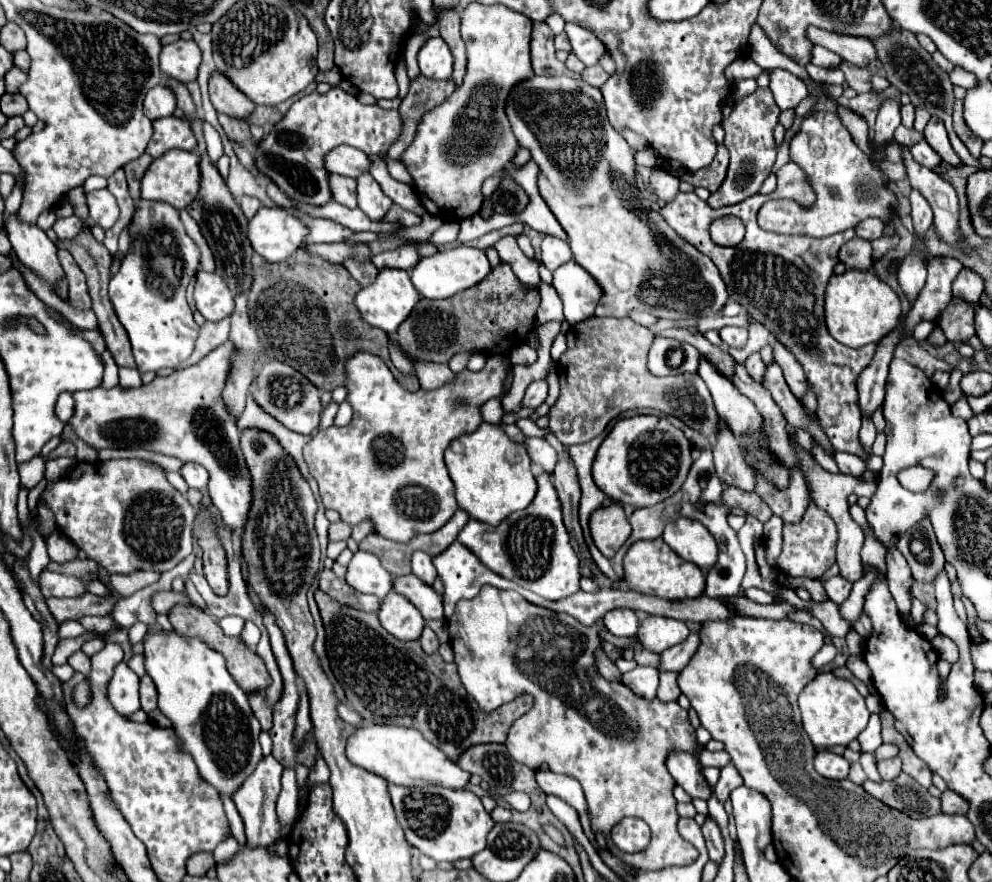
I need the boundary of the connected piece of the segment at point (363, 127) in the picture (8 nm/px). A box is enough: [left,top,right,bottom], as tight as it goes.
[252,88,402,204]

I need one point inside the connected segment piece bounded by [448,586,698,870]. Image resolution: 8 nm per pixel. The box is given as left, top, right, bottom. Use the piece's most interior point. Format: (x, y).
(615, 744)

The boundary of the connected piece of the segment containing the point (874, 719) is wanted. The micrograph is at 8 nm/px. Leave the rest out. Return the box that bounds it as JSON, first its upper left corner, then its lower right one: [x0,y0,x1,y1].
[858,714,882,752]

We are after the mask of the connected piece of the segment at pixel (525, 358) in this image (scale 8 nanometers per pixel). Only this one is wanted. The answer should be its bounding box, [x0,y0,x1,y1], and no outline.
[510,344,536,366]

